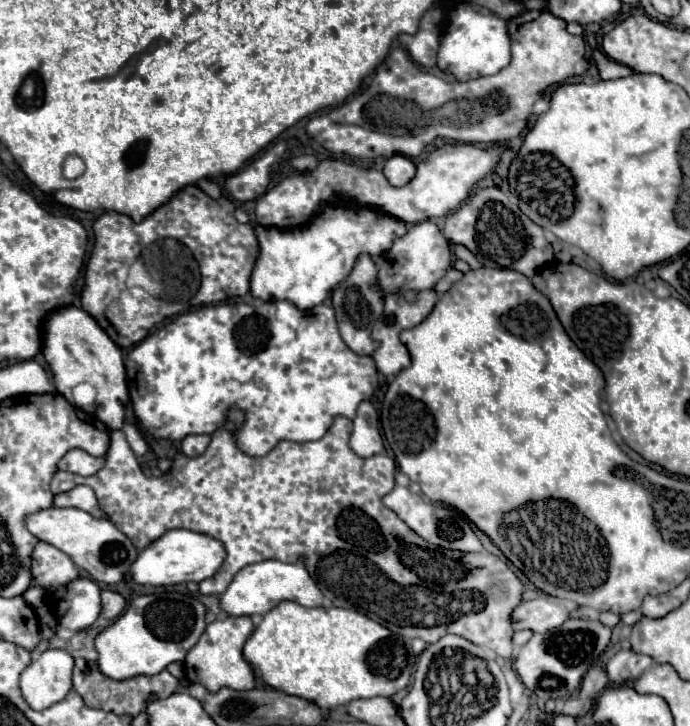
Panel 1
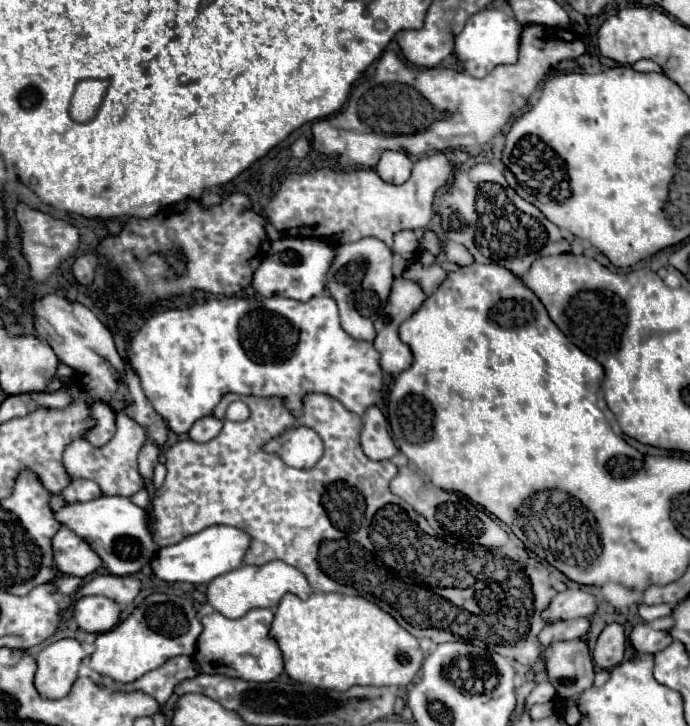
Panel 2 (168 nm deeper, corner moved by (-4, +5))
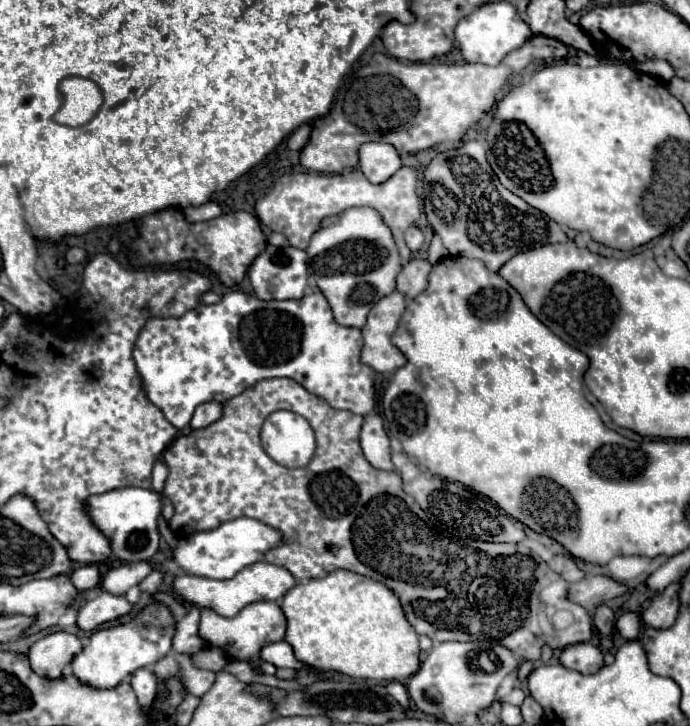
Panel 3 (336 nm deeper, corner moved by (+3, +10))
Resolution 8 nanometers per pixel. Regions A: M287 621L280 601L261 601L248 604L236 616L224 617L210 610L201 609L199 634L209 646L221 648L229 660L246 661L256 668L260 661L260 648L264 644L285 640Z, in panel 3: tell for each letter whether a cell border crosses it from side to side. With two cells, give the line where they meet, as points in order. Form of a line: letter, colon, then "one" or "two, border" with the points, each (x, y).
A: one

